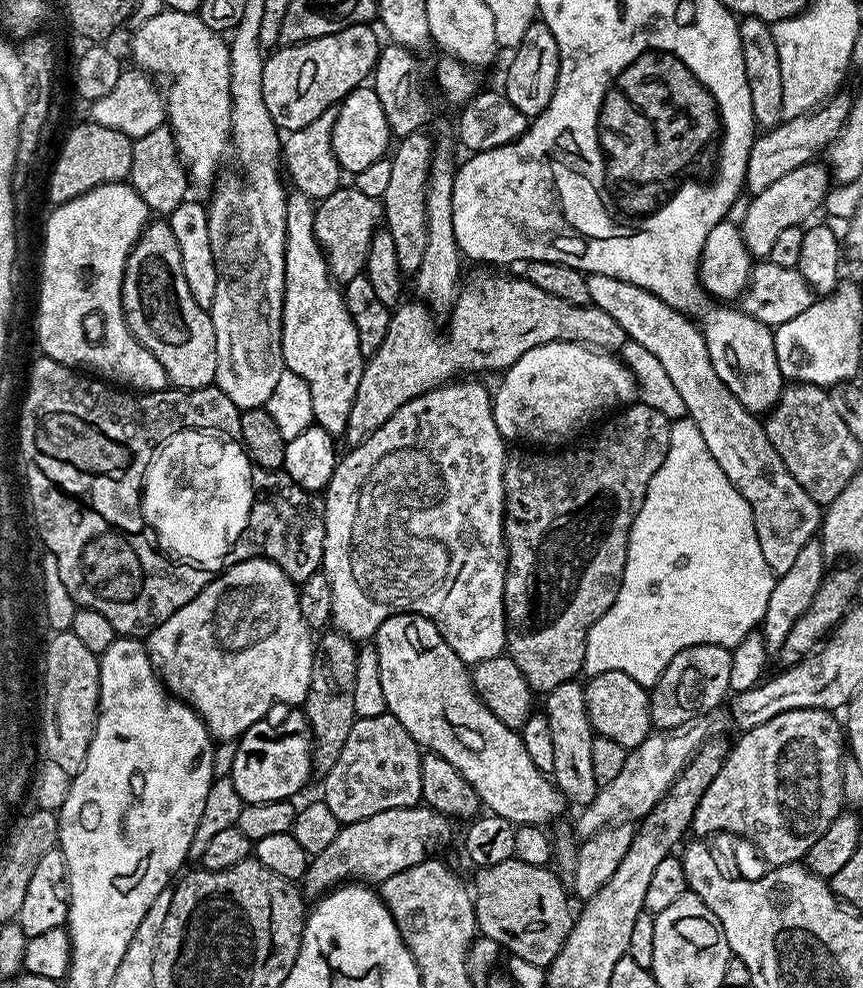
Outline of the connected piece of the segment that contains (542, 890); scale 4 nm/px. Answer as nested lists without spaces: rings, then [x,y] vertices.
[[[512,857],[506,862],[498,862],[495,866],[477,869],[474,886],[472,885],[473,904],[476,907],[476,925],[479,933],[485,939],[498,942],[516,957],[543,968],[552,964],[574,923],[574,912],[570,910],[569,893],[565,883],[563,886],[552,870],[546,866],[532,866],[528,862],[522,862],[516,857]]]

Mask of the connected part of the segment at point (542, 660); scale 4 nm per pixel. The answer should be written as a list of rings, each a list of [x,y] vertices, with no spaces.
[[[633,402],[621,407],[615,415],[608,419],[599,425],[601,428],[597,436],[582,441],[577,448],[568,448],[565,452],[528,450],[532,452],[526,453],[525,456],[516,456],[513,460],[511,457],[504,466],[504,511],[506,513],[504,539],[508,546],[508,569],[504,579],[504,617],[508,623],[506,652],[512,657],[518,670],[522,670],[526,682],[536,694],[547,694],[550,690],[554,690],[554,686],[562,686],[562,682],[581,675],[588,630],[594,626],[594,622],[598,622],[598,618],[602,618],[602,614],[606,614],[606,610],[610,610],[610,606],[614,606],[614,598],[618,598],[618,590],[626,566],[632,523],[638,510],[642,510],[642,502],[646,498],[650,478],[654,478],[654,474],[658,474],[658,466],[662,466],[662,462],[666,462],[666,454],[670,450],[670,430],[673,421],[668,420],[666,414],[654,410],[654,406],[643,402]]]

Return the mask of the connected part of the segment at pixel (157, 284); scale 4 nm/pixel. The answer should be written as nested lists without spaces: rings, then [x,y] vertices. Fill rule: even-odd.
[[[153,219],[144,228],[144,233],[130,250],[128,261],[124,267],[122,282],[122,306],[128,329],[136,336],[137,342],[158,362],[162,362],[162,370],[166,370],[168,383],[174,388],[207,388],[216,379],[216,335],[209,309],[198,306],[194,302],[194,294],[190,294],[190,285],[186,283],[186,274],[182,274],[182,254],[178,250],[178,238],[174,238],[174,230],[167,219]]]

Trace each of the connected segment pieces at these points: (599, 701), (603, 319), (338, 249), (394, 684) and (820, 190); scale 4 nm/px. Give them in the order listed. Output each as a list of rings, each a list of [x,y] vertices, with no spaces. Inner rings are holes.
[[[606,670],[591,677],[584,684],[584,693],[586,710],[595,735],[614,738],[618,746],[631,750],[637,748],[653,731],[652,698],[649,689],[634,682],[630,674],[622,674],[622,670]]]
[[[480,270],[477,276],[472,276],[463,281],[462,287],[457,291],[455,301],[450,309],[452,321],[448,324],[448,333],[443,336],[436,329],[432,321],[433,313],[427,304],[401,303],[391,313],[389,329],[378,350],[372,356],[367,357],[364,365],[364,373],[358,382],[358,394],[354,394],[354,406],[350,406],[350,418],[343,434],[349,445],[355,446],[367,438],[371,432],[378,430],[382,422],[386,422],[406,402],[418,398],[423,392],[432,388],[441,387],[453,379],[455,372],[468,372],[464,374],[476,374],[472,372],[496,372],[506,370],[526,350],[534,350],[534,346],[542,346],[550,342],[574,342],[575,344],[587,344],[589,348],[598,348],[606,352],[615,353],[623,349],[629,338],[606,314],[606,310],[596,307],[589,302],[586,304],[571,304],[562,298],[554,298],[554,294],[546,294],[546,290],[538,290],[530,281],[517,278],[511,280],[508,276],[495,276],[495,271]]]
[[[342,186],[330,198],[315,205],[314,234],[328,263],[328,273],[337,285],[345,286],[356,275],[363,273],[370,254],[370,242],[381,227],[384,205],[380,200],[362,194],[355,186]]]
[[[413,612],[386,616],[382,626],[378,626],[376,631],[374,647],[378,654],[378,670],[382,670],[382,694],[386,697],[387,711],[394,718],[398,718],[398,722],[402,722],[402,726],[406,726],[410,738],[414,738],[414,742],[419,744],[421,749],[427,750],[431,755],[446,758],[446,762],[450,762],[450,766],[454,766],[454,770],[458,770],[458,774],[462,774],[462,778],[466,778],[466,782],[470,782],[470,786],[474,786],[481,805],[491,815],[506,818],[510,823],[517,826],[522,824],[539,824],[544,826],[547,825],[547,820],[552,820],[555,816],[563,814],[564,808],[566,809],[566,801],[563,794],[556,789],[556,785],[552,783],[545,773],[538,770],[538,766],[534,766],[534,762],[530,762],[530,754],[526,754],[526,746],[522,746],[522,738],[519,731],[514,728],[508,728],[502,722],[498,722],[498,718],[494,718],[494,714],[490,714],[488,707],[480,701],[480,695],[472,687],[469,665],[464,664],[462,658],[458,658],[458,654],[454,654],[454,650],[450,650],[446,638],[442,638],[438,626],[434,626],[434,622],[430,622],[430,618],[419,616]]]
[[[813,162],[798,166],[798,170],[790,170],[790,174],[778,178],[778,182],[766,186],[766,190],[751,197],[752,201],[744,212],[744,220],[739,221],[739,226],[740,233],[744,236],[744,245],[753,258],[767,258],[782,230],[801,227],[812,218],[807,216],[812,216],[819,210],[820,203],[828,192],[828,176],[830,180],[829,169],[823,163],[820,164]]]

